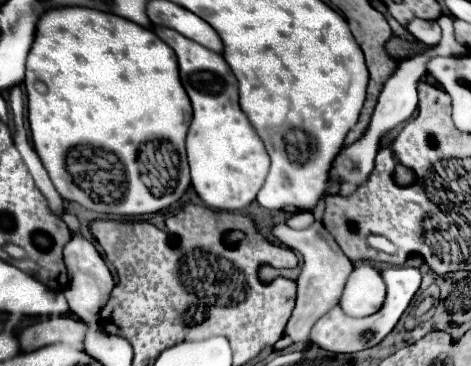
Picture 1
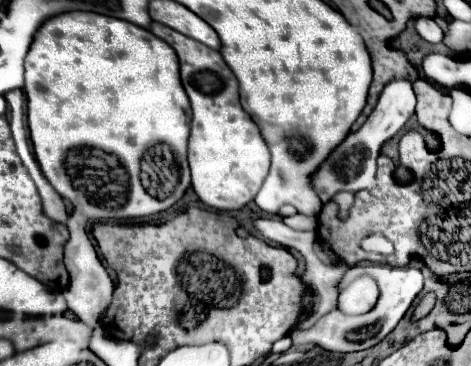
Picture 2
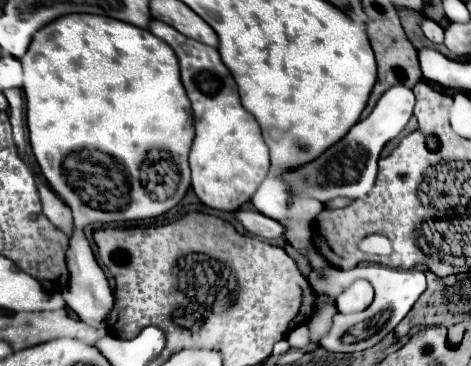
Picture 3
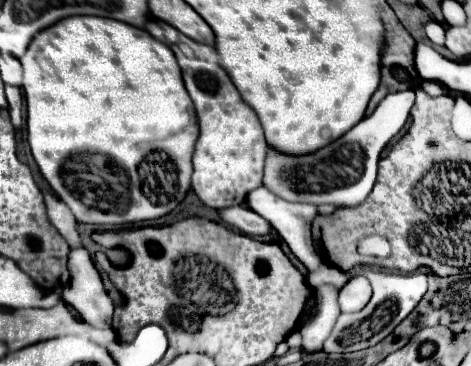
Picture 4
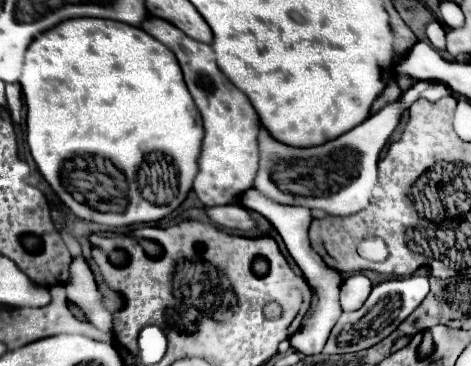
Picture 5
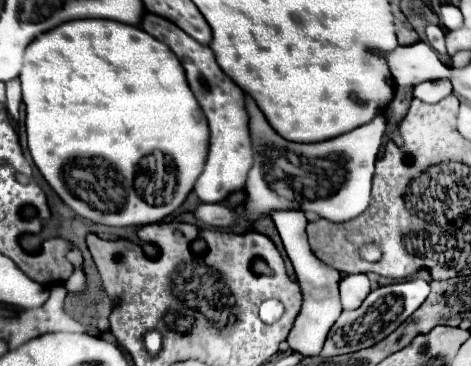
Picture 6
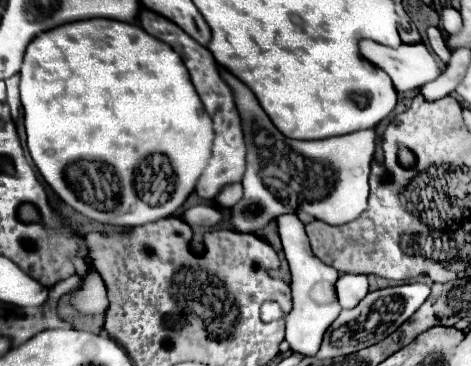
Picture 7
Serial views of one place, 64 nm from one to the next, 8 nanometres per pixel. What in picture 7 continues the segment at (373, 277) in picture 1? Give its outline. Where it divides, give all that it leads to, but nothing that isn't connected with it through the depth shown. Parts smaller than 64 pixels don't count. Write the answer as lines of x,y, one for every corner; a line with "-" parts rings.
340,274
336,282
336,296
342,308
354,308
368,294
366,276
358,274

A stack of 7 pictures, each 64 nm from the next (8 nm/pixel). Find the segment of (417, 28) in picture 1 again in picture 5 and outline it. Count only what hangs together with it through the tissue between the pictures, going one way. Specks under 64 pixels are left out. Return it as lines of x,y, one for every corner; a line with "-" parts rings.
430,22
426,26
426,36
428,36
430,44
438,50
444,50
444,34
446,32
444,32
444,26
440,22

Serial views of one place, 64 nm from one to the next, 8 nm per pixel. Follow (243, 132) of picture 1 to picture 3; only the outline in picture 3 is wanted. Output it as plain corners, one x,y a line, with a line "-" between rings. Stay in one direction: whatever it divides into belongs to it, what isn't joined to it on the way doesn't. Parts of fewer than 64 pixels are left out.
152,20
148,30
176,52
182,84
192,102
196,128
196,138
190,150
192,188
204,206
232,212
252,198
270,168
268,146
262,138
260,124
240,104
236,82
222,64
216,48
186,38
160,20

